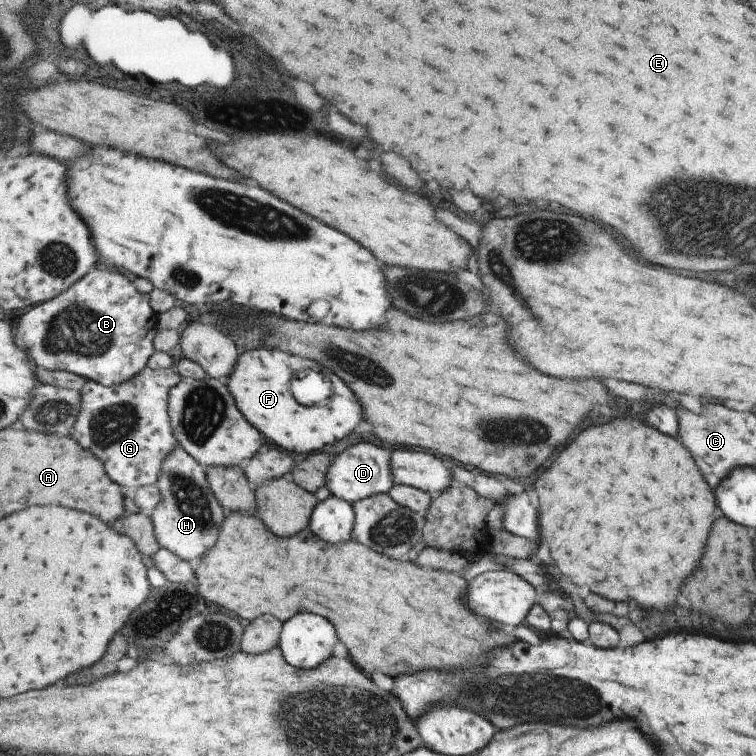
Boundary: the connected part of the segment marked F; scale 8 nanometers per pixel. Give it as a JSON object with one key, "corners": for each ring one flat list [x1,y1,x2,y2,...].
{"corners":[[259,348,247,350,239,356,235,372,229,376,228,386,235,398,237,408,245,415,253,426,256,426,265,438,293,455,305,455,320,452,325,446,333,446,353,432,365,428,363,422,363,404,351,390,351,386,339,378,333,370,323,368,323,372,335,384,333,396,323,402,323,406,305,406,295,402,291,392,291,378,295,372,303,369,319,371,320,368,313,360,299,358,287,354,283,350]]}

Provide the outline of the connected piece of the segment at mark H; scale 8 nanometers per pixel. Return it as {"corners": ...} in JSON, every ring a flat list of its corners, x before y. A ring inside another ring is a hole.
{"corners":[[177,446,169,454,167,461,172,463,166,467,163,474,159,474,159,480,156,482,163,494,163,500,150,514,155,525,155,534,163,548,177,554,197,569,199,562,217,544,226,510,209,486,207,468,201,462,197,462,197,458,193,458,183,446]]}

